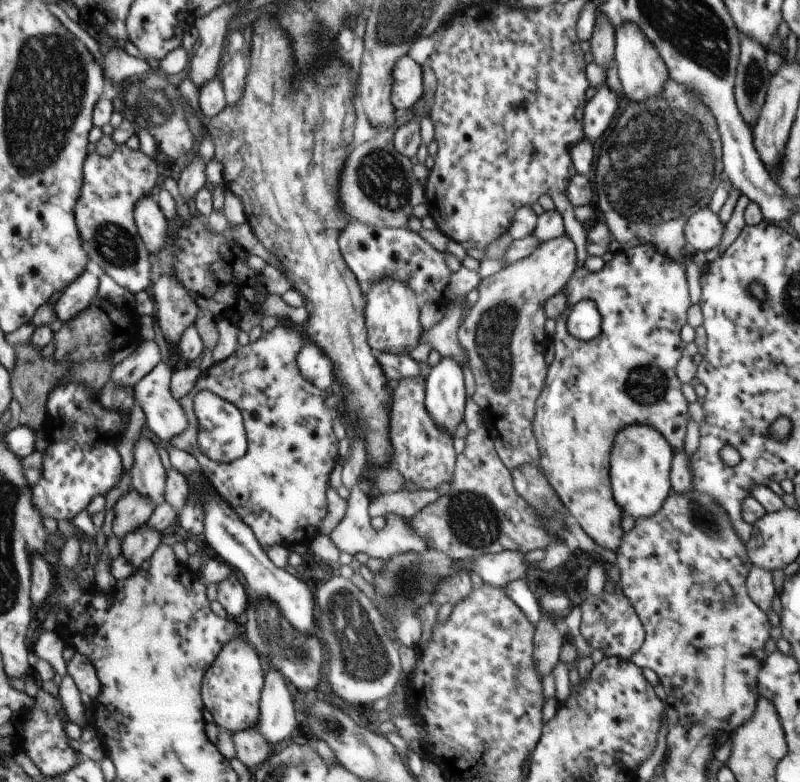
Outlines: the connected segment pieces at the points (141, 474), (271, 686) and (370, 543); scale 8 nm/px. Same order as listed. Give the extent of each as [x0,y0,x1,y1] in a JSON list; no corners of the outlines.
[[131,434,167,507],[256,667,299,748],[329,481,428,559]]

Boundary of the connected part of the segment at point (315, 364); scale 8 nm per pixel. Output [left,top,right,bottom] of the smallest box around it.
[296,342,336,391]

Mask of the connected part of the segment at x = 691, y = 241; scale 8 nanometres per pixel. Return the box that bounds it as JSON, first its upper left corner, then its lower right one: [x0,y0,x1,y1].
[684,208,725,253]

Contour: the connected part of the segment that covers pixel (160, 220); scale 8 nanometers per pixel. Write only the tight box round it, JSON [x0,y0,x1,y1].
[135,196,167,256]

